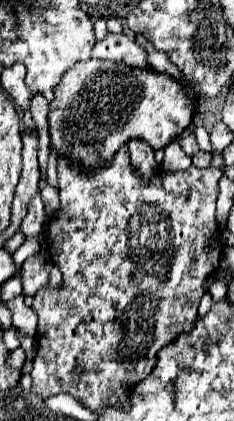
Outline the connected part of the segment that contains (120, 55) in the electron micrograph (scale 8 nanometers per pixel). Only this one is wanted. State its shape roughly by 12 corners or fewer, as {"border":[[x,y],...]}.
{"border":[[109,33],[91,57],[147,69],[143,47]]}

